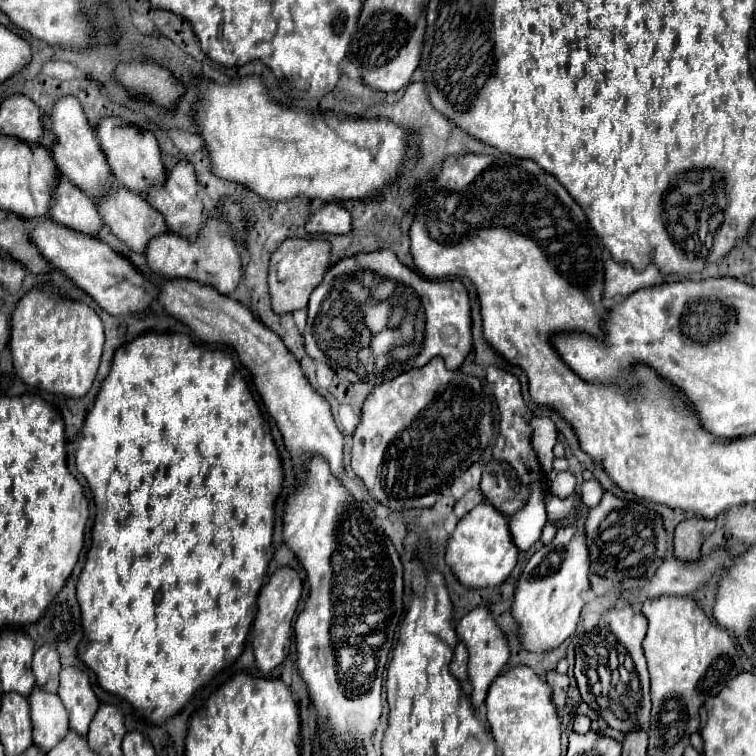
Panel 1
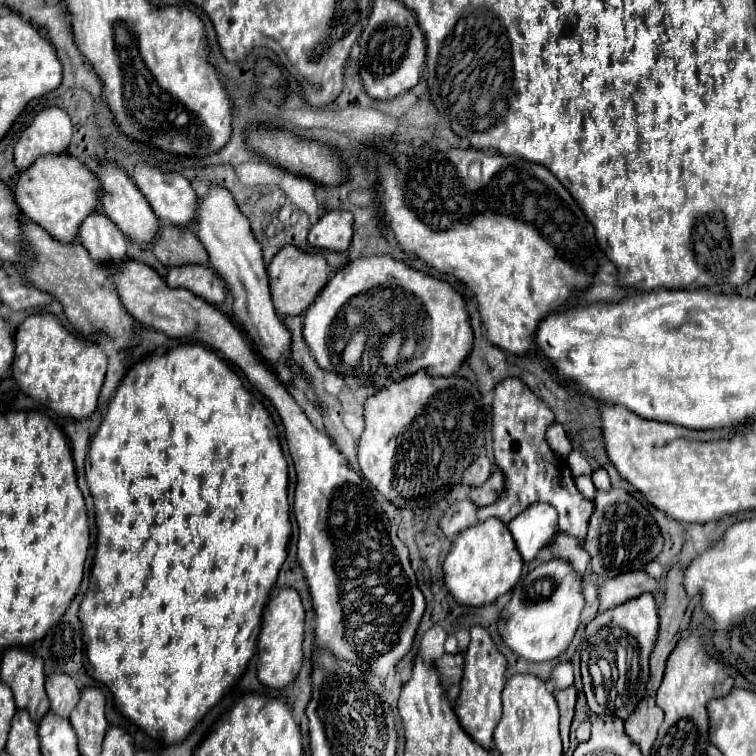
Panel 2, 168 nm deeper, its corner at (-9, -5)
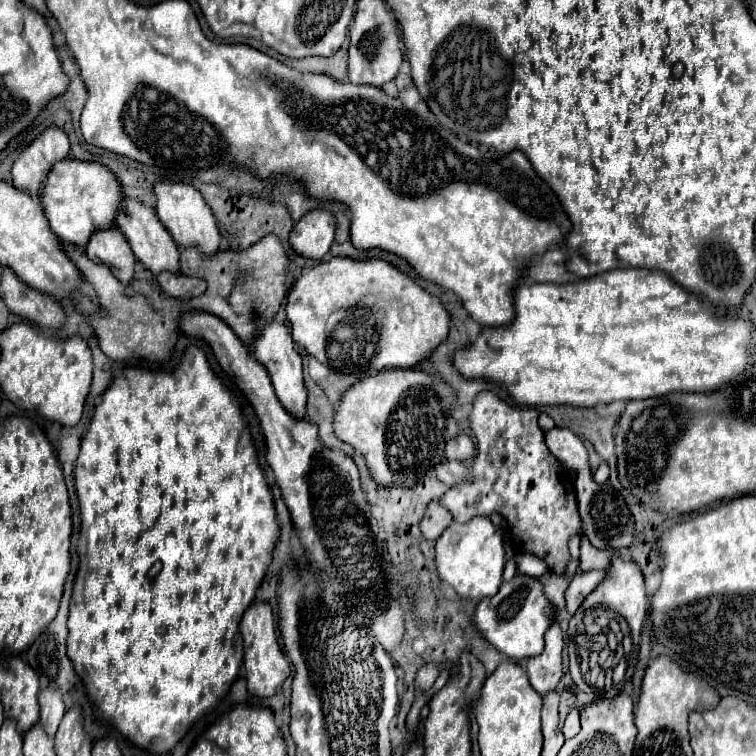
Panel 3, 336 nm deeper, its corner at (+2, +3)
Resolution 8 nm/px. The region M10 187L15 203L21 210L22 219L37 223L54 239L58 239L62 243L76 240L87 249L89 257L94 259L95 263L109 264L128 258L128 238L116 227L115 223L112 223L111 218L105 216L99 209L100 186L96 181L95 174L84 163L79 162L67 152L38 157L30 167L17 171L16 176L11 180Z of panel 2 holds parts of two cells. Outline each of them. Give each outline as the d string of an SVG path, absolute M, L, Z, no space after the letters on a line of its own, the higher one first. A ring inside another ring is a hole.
M67 152L38 157L30 167L17 171L10 187L22 219L37 223L62 243L74 242L83 219L99 209L100 186L95 174Z
M100 209L91 212L86 219L83 219L76 241L87 249L89 257L94 259L95 263L109 264L128 258L128 238L116 227L115 223L112 223L111 218L105 216Z

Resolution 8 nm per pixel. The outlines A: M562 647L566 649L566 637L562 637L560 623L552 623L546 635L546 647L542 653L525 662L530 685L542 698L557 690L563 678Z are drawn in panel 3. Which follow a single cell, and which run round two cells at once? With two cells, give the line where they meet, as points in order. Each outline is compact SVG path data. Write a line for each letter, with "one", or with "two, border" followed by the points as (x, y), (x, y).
A: one

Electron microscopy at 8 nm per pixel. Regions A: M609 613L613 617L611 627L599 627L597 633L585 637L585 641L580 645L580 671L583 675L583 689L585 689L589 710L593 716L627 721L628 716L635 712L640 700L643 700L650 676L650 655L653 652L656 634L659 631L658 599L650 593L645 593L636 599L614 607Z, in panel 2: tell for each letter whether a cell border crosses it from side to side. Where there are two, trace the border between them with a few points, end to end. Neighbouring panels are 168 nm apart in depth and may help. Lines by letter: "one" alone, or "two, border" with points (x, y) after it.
A: one

